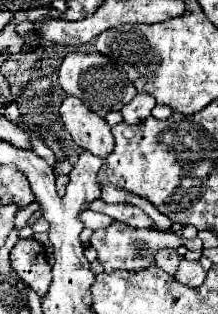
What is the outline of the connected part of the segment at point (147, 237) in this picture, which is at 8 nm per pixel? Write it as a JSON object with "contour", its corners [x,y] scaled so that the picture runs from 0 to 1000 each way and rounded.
{"contour":[[[523,707],[495,726],[459,726],[422,745],[422,783],[450,796],[450,828],[468,834],[486,866],[523,860],[661,860],[706,847],[706,803],[734,790],[817,790],[835,783],[844,758],[807,752],[798,739],[734,739],[734,732],[633,732],[578,720],[560,707]]]}

